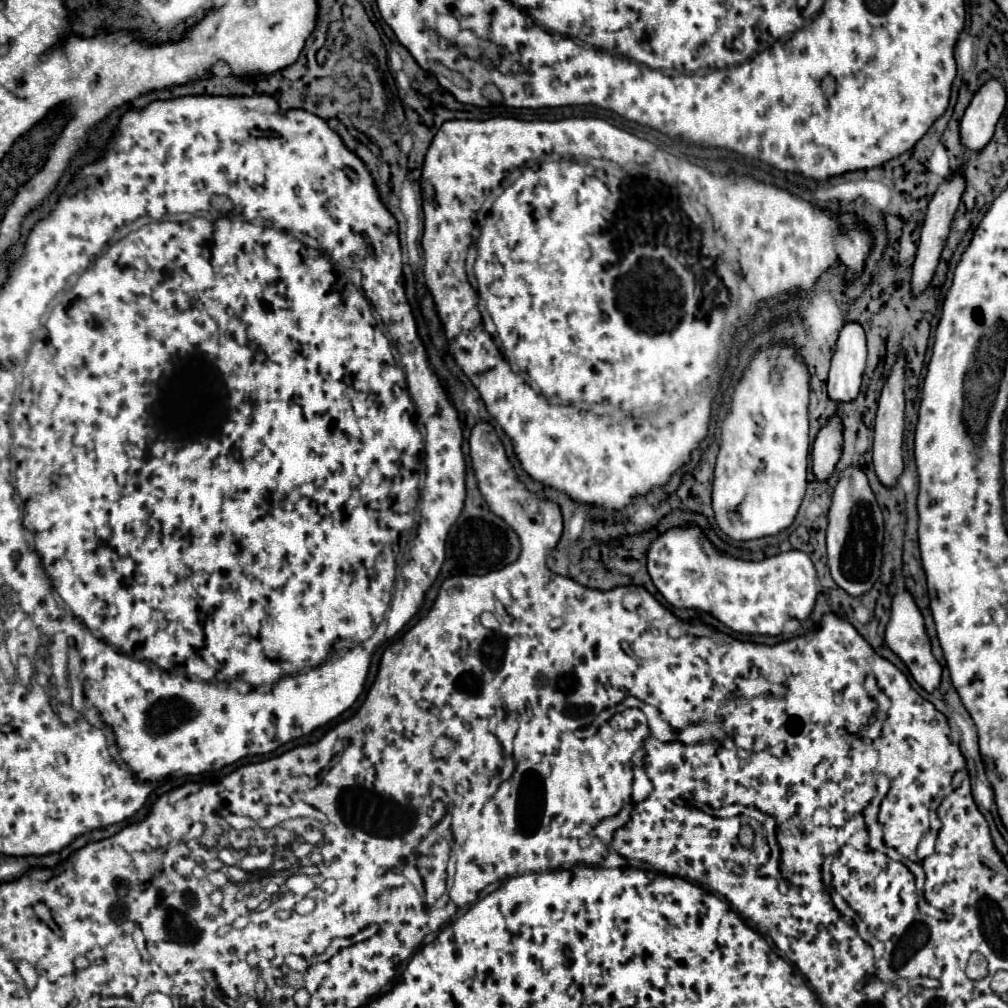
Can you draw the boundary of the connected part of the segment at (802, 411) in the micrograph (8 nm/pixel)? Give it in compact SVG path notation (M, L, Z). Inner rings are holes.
M791 348L761 350L733 394L733 406L721 428L721 448L713 480L713 512L717 526L735 542L775 536L789 528L797 516L807 486L809 466L809 372Z

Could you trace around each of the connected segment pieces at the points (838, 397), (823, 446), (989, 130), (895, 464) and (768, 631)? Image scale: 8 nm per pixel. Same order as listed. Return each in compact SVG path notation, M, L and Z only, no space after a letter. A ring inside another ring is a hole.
M855 322L845 324L843 330L839 332L837 350L827 380L827 392L831 400L841 404L841 402L853 402L859 396L865 358L867 358L867 346L863 328Z
M833 416L819 432L819 436L813 442L813 474L815 480L825 482L831 478L839 458L841 458L841 446L843 446L843 436L841 436L841 426L839 426L839 418Z
M989 80L971 100L965 116L959 124L961 144L973 152L979 152L989 144L995 132L995 124L1005 110L1005 88L997 80Z
M903 350L899 352L899 362L893 366L893 374L889 376L889 382L885 384L879 400L879 410L875 418L875 444L873 444L873 468L879 478L879 482L887 488L893 488L897 484L897 478L903 472L903 432L905 432L905 398L903 398Z
M673 528L661 534L649 548L647 568L671 606L709 612L731 630L751 636L779 636L787 620L807 620L819 592L807 554L791 550L761 562L745 562L721 554L699 528Z

